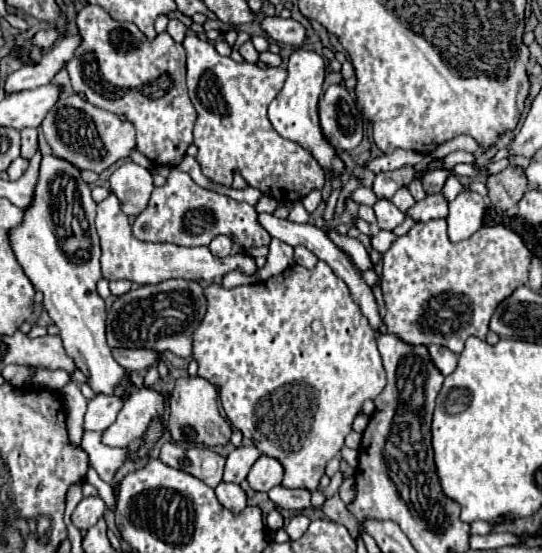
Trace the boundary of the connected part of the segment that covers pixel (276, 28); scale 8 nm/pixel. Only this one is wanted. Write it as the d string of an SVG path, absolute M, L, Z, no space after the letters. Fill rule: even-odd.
M274 16L274 18L264 18L262 20L262 28L278 42L284 42L284 44L292 44L292 46L302 46L308 38L306 34L306 28L296 22L296 20L284 20L280 16Z

